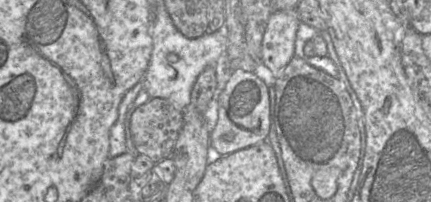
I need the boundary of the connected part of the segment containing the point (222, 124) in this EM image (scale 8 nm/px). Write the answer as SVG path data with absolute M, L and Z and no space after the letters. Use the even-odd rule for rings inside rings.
M236 69L228 80L224 89L217 94L218 119L210 132L210 147L208 153L208 164L216 161L221 156L235 151L245 149L256 144L267 141L270 130L270 101L269 90L263 80L255 73Z

